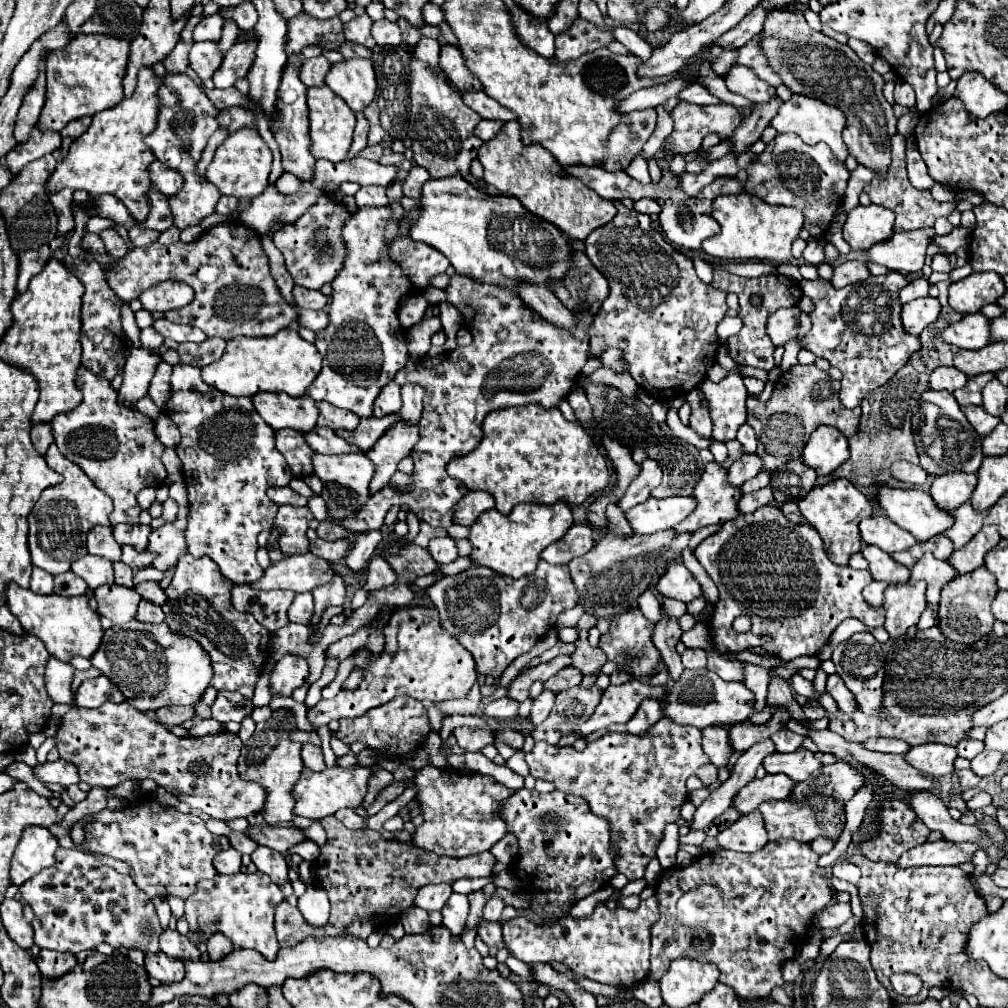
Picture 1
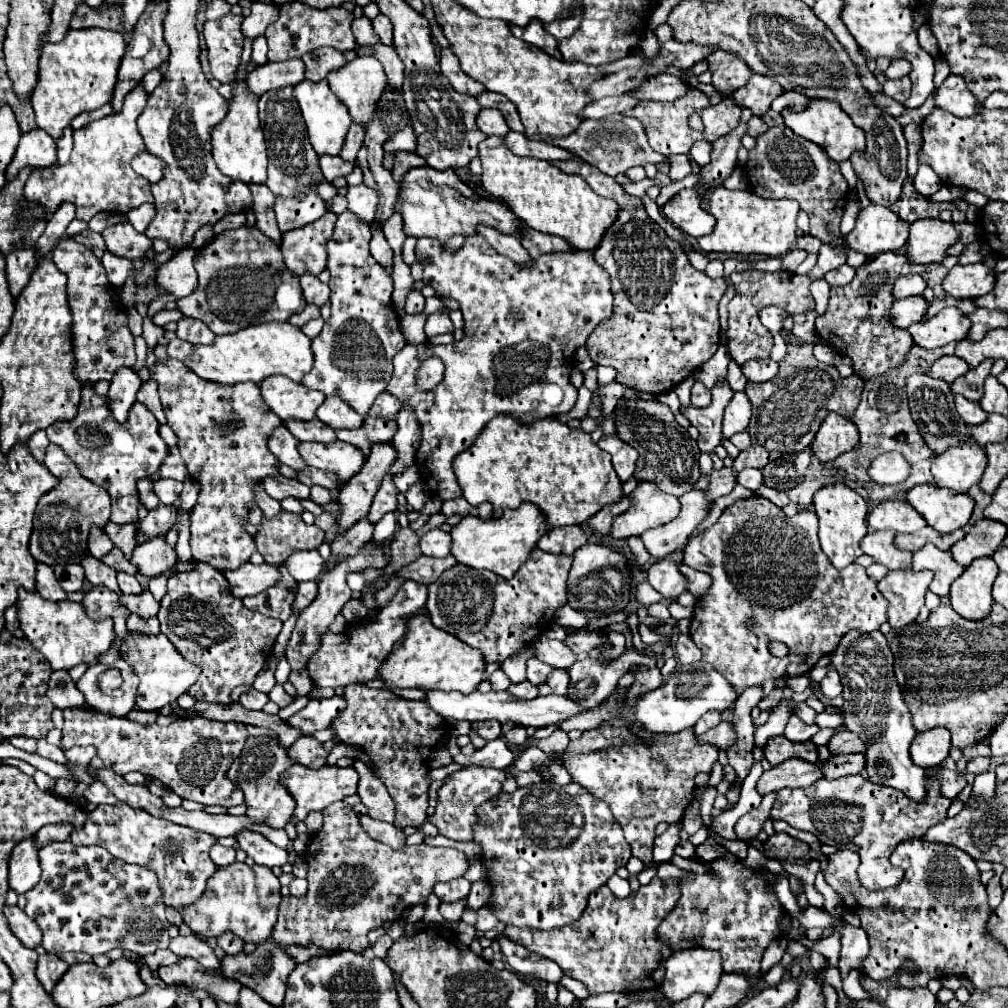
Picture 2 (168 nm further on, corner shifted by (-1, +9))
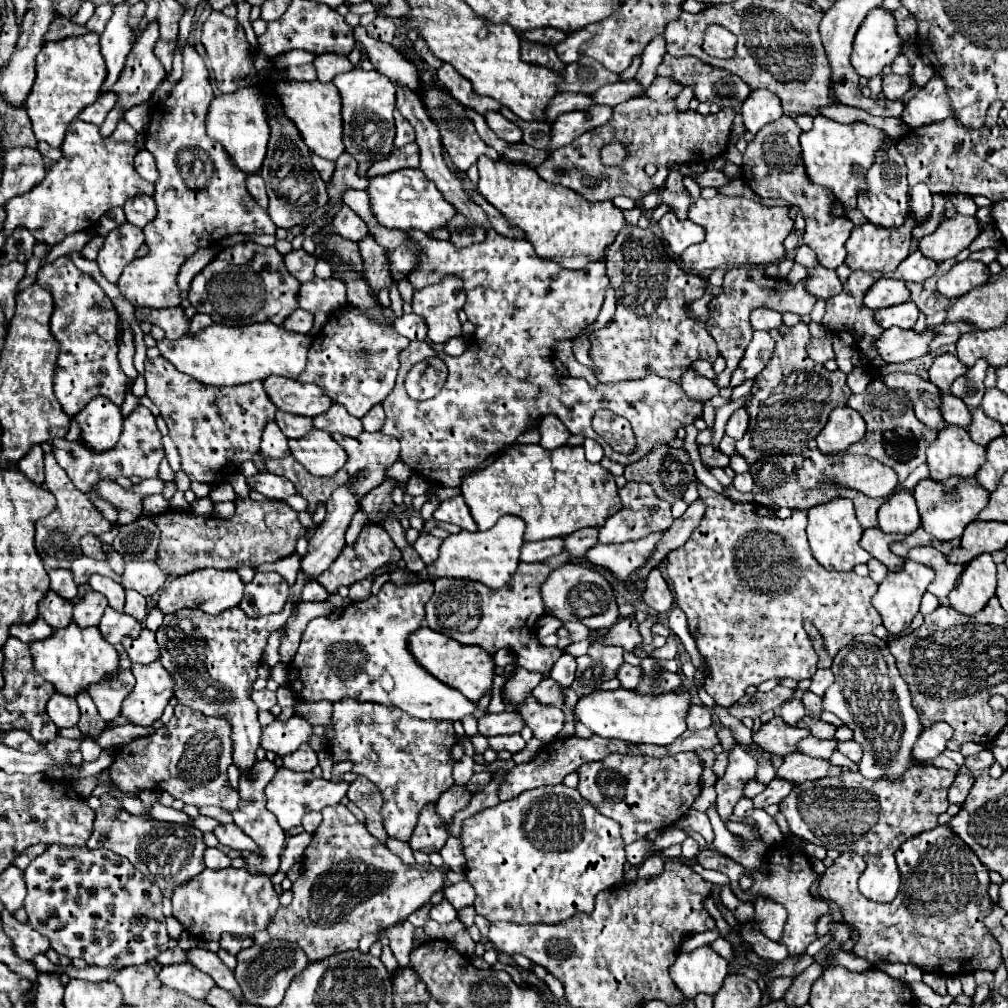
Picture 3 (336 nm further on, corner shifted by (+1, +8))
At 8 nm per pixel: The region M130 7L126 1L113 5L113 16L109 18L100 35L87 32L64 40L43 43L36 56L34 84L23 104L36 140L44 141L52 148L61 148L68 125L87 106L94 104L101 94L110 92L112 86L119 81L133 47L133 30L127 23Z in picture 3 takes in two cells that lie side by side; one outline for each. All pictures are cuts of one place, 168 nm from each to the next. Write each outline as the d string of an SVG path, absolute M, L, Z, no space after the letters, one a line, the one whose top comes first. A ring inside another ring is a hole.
M126 1L113 5L113 16L106 23L104 32L99 35L102 58L107 70L107 76L100 89L101 94L110 92L112 86L119 81L128 54L132 50L133 30L127 23L130 7Z
M87 32L64 40L43 43L36 56L34 84L23 104L36 140L44 141L52 148L61 148L68 125L101 96L100 89L107 70L99 38L98 34Z

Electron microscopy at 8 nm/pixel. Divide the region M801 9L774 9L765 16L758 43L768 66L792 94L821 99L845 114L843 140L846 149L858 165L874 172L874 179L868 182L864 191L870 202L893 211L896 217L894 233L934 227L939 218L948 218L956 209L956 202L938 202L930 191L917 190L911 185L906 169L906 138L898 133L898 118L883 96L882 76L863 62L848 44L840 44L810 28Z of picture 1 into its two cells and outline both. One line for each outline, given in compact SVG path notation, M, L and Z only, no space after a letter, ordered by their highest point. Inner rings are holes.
M801 7L769 10L764 19L764 26L759 35L759 45L767 58L768 66L779 75L786 88L792 94L818 98L840 109L845 114L846 125L843 140L849 155L858 165L869 168L874 175L885 176L892 162L892 137L898 133L898 118L893 114L893 107L883 96L884 80L869 64L857 56L848 44L840 44L823 32L813 30L805 21Z
M899 133L892 137L892 162L886 175L876 175L864 187L864 191L870 197L870 202L893 211L896 217L894 233L934 227L939 218L948 218L949 214L956 209L956 202L938 202L933 199L930 191L917 190L911 185L906 169L906 138Z

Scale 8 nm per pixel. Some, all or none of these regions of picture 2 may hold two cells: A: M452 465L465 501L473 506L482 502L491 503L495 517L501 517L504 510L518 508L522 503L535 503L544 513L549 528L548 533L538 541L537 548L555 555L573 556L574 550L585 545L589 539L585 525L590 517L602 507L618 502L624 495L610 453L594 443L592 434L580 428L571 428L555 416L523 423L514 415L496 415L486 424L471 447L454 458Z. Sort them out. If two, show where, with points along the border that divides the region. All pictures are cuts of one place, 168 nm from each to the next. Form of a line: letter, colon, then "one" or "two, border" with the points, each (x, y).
A: two, border (584, 525), (580, 523), (553, 526), (549, 530)

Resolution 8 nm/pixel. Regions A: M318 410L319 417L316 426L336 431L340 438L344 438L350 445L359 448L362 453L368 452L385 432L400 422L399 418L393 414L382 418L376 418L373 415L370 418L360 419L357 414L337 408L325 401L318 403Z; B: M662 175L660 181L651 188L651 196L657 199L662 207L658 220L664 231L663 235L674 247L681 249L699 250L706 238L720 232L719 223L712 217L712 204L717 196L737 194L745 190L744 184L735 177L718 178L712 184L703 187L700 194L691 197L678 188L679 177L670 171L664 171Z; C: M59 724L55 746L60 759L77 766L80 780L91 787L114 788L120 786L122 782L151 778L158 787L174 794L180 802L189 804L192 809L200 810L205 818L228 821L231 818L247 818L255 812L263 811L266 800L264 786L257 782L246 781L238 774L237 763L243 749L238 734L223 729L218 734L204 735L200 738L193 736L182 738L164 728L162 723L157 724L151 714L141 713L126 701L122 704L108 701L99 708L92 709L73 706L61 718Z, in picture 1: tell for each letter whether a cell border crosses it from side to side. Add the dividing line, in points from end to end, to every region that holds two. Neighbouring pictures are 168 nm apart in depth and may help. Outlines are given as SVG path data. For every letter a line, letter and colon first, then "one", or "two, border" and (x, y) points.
A: two, border (360, 419), (355, 429), (342, 428), (336, 431)
B: one
C: one

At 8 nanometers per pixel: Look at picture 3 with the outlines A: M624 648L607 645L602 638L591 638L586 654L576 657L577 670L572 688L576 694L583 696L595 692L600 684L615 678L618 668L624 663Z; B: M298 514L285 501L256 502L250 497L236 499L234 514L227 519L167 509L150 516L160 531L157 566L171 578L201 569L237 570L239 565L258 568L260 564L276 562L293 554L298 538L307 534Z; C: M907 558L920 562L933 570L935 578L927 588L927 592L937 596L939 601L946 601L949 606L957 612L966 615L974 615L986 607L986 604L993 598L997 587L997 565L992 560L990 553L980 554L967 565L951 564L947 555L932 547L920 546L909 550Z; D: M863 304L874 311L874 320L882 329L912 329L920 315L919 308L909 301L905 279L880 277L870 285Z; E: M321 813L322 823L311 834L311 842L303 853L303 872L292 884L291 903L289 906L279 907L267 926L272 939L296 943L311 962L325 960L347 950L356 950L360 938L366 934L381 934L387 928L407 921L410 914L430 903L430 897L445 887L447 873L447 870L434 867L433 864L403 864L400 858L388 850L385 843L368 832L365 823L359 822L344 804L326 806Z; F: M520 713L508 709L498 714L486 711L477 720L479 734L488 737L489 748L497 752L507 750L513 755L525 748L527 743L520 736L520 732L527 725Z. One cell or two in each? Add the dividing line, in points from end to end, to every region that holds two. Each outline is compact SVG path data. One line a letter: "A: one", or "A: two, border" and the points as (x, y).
A: one
B: one
C: two, border (965, 565), (956, 583), (947, 595), (946, 600)
D: two, border (908, 301), (890, 305), (872, 310)
E: one
F: two, border (519, 733), (490, 735), (488, 737)

